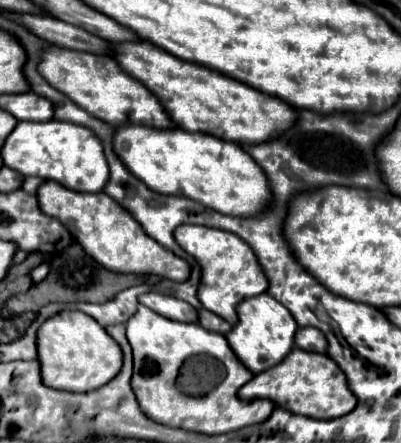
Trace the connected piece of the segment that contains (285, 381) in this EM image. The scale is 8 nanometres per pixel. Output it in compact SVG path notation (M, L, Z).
M294 348L292 354L280 362L280 366L272 366L272 370L256 374L248 384L240 388L240 398L268 398L280 408L318 420L340 418L356 408L356 396L348 388L346 376L336 366L336 362L332 362L332 358L326 354L306 352L300 348Z

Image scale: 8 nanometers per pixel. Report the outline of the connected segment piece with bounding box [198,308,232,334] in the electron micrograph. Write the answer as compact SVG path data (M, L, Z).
M200 310L200 314L198 314L198 322L200 322L200 326L204 326L206 330L210 330L210 332L218 332L218 334L228 334L228 330L232 330L232 326L224 320L224 318L220 318L220 316L216 316L214 312L210 312L210 310Z

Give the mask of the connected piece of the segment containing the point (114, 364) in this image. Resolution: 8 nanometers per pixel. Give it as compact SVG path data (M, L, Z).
M64 310L64 312L48 318L40 326L40 330L38 330L38 360L42 364L42 380L50 388L68 390L68 392L90 392L90 390L104 386L120 372L122 350L120 350L118 342L112 336L108 336L108 332L98 322L92 322L92 318L88 318L88 314Z

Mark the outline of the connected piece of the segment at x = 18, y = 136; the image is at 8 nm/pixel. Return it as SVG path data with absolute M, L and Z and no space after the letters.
M62 120L18 122L2 148L2 160L4 166L24 176L54 180L76 192L102 192L110 176L100 138L86 126Z

